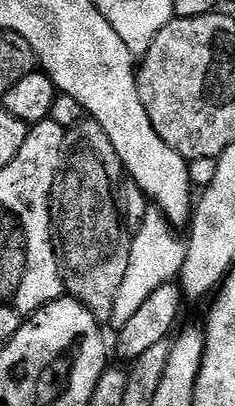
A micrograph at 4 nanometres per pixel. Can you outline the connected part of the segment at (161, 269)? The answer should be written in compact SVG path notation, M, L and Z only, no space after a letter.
M148 209L145 221L130 236L131 252L129 253L129 269L125 269L125 281L121 281L121 289L117 289L117 297L113 300L113 313L109 323L118 329L130 321L147 300L161 285L178 280L179 270L185 265L187 244L178 239L176 228L163 218L157 209Z

